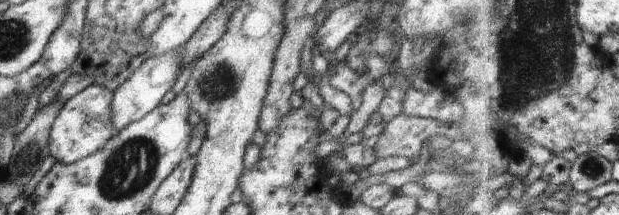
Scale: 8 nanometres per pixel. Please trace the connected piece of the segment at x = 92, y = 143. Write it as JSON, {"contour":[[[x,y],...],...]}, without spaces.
{"contour":[[[93,84],[62,105],[52,123],[48,137],[50,139],[48,149],[56,162],[68,165],[89,157],[98,149],[102,149],[116,134],[116,129],[112,125],[112,111],[110,111],[112,97],[112,91]]]}

